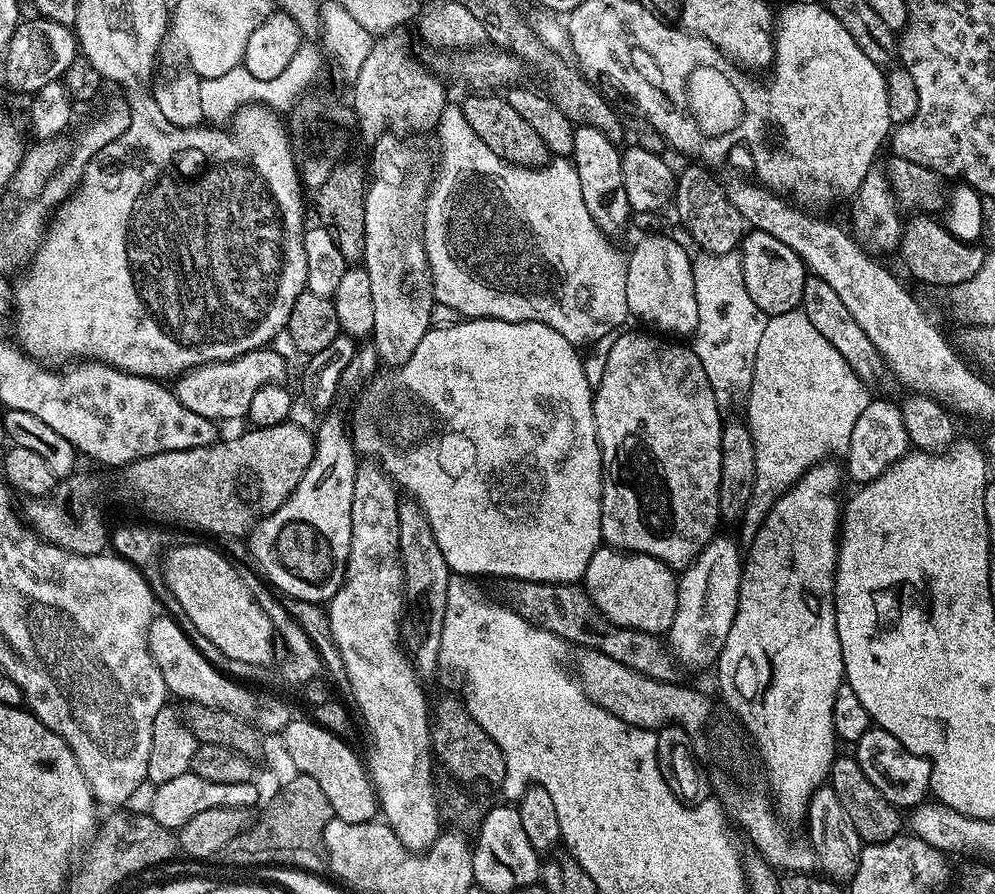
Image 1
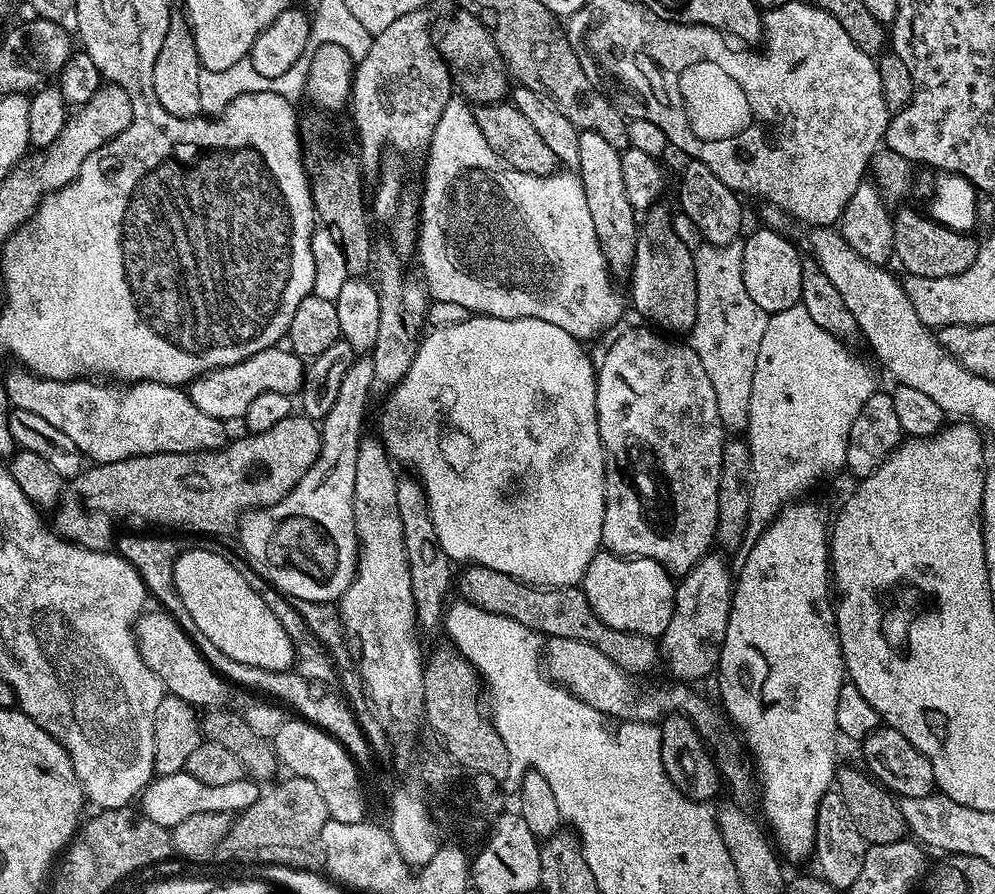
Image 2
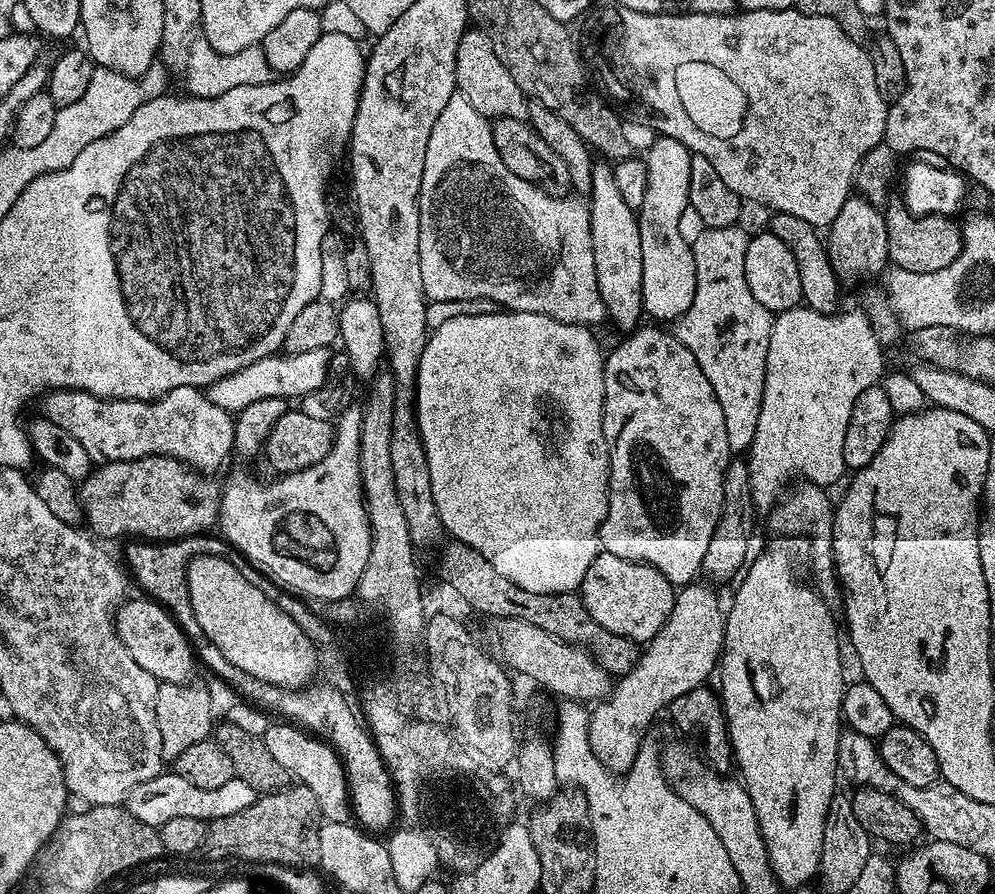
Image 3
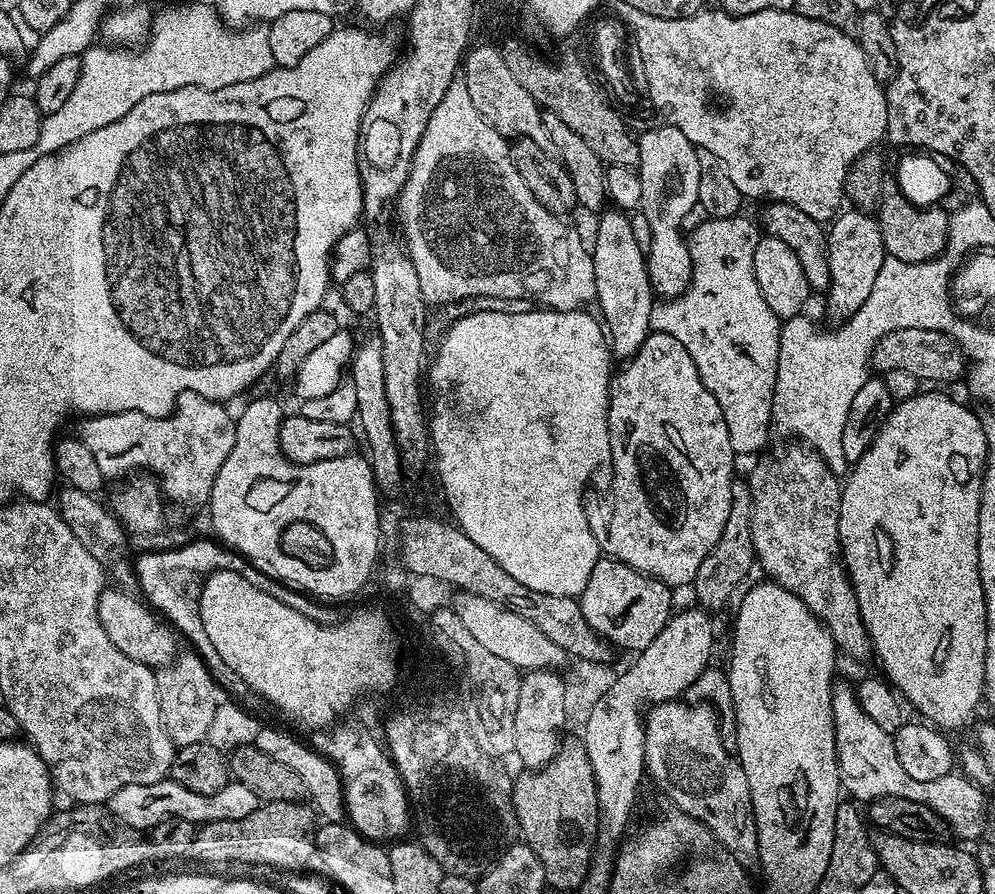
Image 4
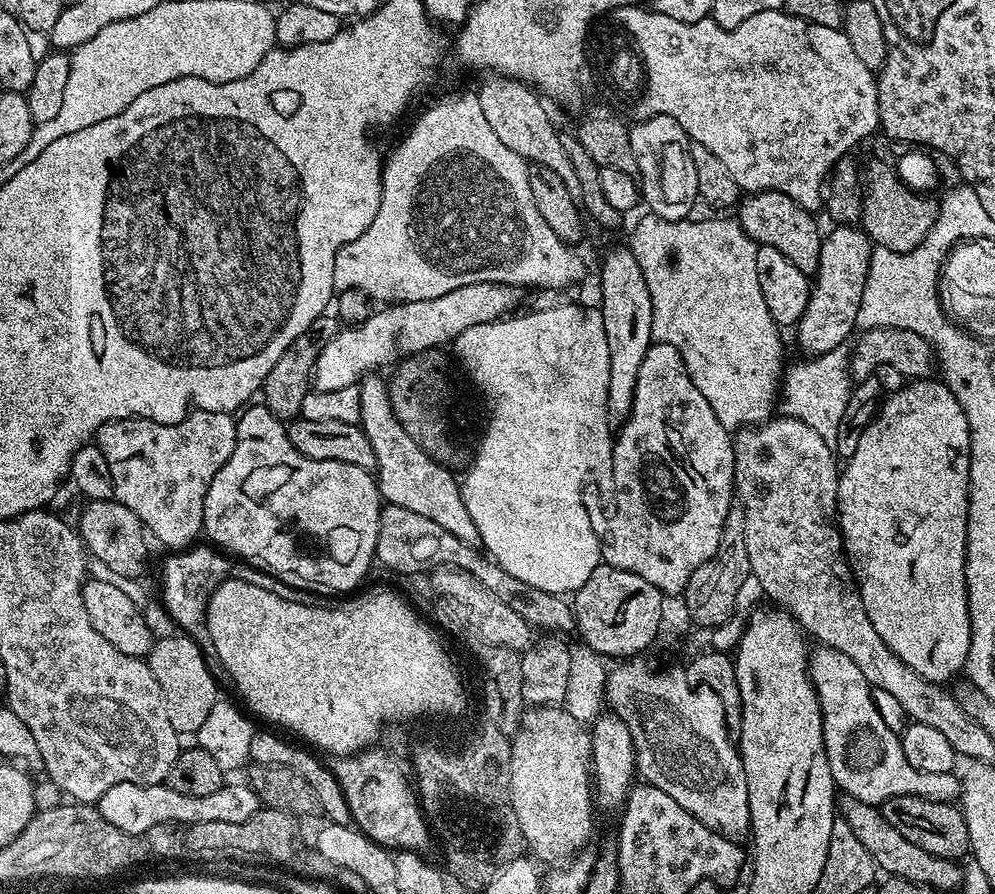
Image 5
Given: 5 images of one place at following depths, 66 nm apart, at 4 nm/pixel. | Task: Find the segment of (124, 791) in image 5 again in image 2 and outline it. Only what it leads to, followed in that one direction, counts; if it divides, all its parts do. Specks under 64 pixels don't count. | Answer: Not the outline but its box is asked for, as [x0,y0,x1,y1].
[138,771,261,830]

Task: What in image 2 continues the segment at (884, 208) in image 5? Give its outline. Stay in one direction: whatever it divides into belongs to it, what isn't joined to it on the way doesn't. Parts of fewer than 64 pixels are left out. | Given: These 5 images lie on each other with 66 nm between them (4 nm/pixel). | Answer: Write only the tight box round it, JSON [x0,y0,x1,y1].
[894,208,979,278]

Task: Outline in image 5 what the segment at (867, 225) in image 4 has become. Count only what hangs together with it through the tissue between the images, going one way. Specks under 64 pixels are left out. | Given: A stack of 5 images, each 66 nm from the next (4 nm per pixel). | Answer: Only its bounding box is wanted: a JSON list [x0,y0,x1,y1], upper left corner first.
[794,224,874,357]

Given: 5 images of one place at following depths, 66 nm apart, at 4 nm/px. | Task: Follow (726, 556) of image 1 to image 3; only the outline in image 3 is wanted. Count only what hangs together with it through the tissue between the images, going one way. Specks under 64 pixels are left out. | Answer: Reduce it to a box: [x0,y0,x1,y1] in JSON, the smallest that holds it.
[588,583,726,774]

